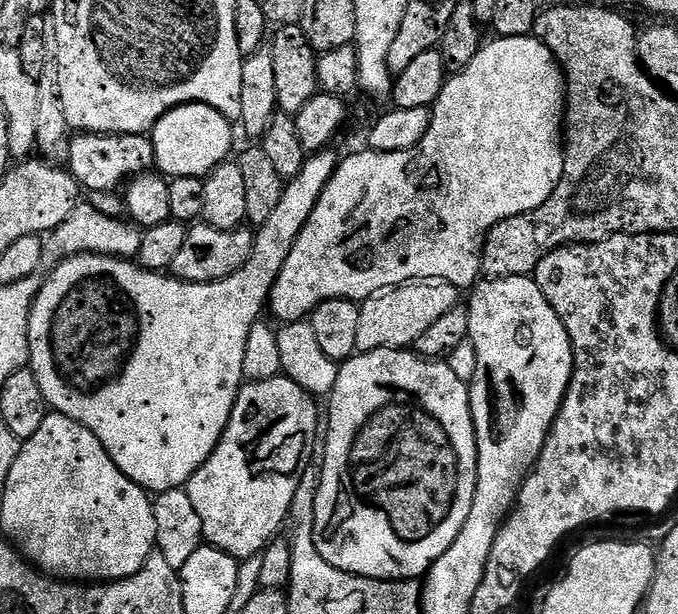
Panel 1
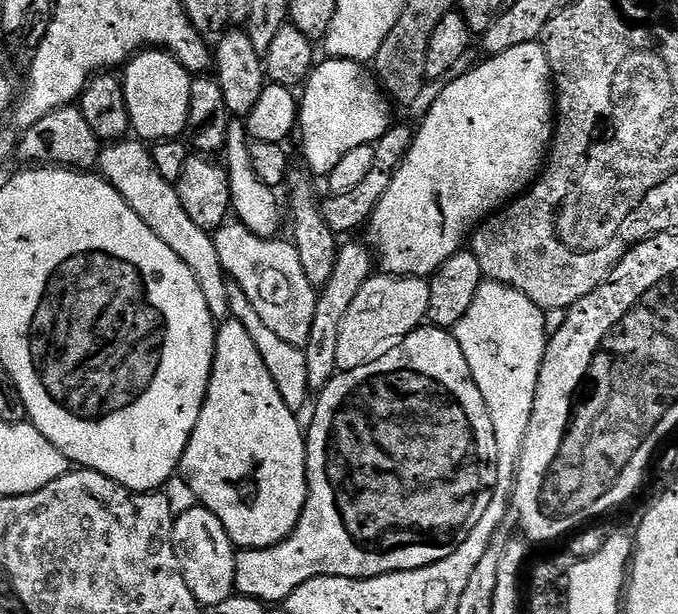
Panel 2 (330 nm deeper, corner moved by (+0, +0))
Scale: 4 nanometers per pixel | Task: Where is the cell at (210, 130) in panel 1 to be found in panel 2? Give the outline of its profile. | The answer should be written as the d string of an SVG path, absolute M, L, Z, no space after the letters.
M152 50L130 60L124 71L124 101L132 123L131 131L141 141L176 140L184 131L189 131L188 115L191 108L193 77L176 61L175 56L163 50Z

